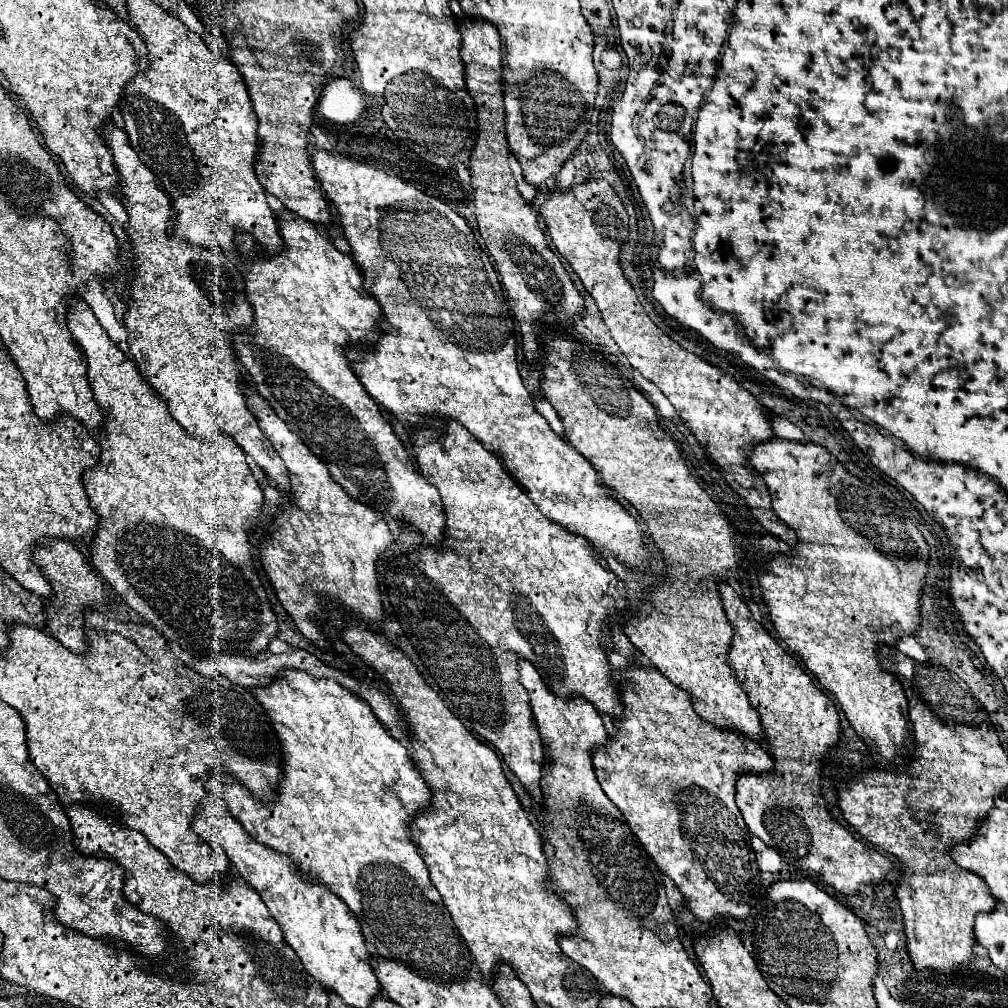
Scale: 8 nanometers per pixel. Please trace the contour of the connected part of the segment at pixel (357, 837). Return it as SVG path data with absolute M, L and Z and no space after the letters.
M284 670L280 672L270 686L266 688L252 688L250 690L254 694L254 698L264 706L264 710L268 712L268 718L270 718L270 724L280 740L280 750L282 750L282 768L284 768L284 776L280 778L280 784L276 788L276 802L262 802L262 800L256 800L248 790L246 786L242 786L232 774L228 774L228 770L224 766L214 766L210 770L210 780L208 780L208 790L214 792L218 798L222 796L224 802L228 804L232 816L246 828L246 832L278 850L278 852L284 852L288 854L296 866L310 878L314 880L320 880L322 884L326 884L338 898L342 898L348 908L354 912L354 916L358 918L360 922L360 928L362 928L362 934L366 938L368 944L372 944L372 950L376 954L382 954L382 958L396 958L396 962L402 962L402 964L408 964L414 972L418 972L420 976L428 976L430 980L434 982L458 982L458 980L468 980L468 978L478 978L478 968L468 952L468 946L466 942L462 940L462 936L458 934L456 926L452 924L452 918L448 914L448 910L444 908L442 904L442 898L438 894L438 890L432 886L430 878L428 878L428 870L424 866L424 860L420 858L420 854L416 852L416 848L412 846L412 842L408 842L408 822L412 822L412 818L416 816L416 812L422 808L428 806L430 802L430 790L426 786L426 782L422 780L420 772L416 772L410 756L408 756L408 750L398 742L394 740L390 734L386 734L386 730L382 728L380 720L374 716L370 704L360 698L358 694L346 690L342 684L338 684L336 680L328 680L328 678L314 678L302 670Z

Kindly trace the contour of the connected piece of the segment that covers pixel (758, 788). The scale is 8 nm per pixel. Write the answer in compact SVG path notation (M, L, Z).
M720 582L718 592L726 618L734 630L726 662L732 668L736 680L742 684L742 690L748 694L752 708L760 714L760 724L764 728L768 744L766 750L770 758L774 758L776 766L772 768L772 772L766 774L742 774L736 782L736 806L740 808L748 830L756 834L766 846L774 848L784 858L784 862L788 862L794 868L806 868L818 872L820 876L826 878L826 884L834 886L844 894L856 894L862 884L882 882L892 868L890 860L872 850L868 844L856 840L852 832L840 826L830 816L826 802L820 794L820 776L818 776L818 772L822 770L820 758L824 758L826 752L840 740L840 722L832 698L826 696L820 688L816 688L810 676L802 670L802 666L766 632L762 624L758 624L752 618L748 606L742 602L742 598L736 594L732 586Z

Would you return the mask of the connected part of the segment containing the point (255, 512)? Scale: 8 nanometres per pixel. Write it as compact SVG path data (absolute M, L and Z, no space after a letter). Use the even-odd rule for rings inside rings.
M80 296L72 298L72 302L68 302L68 320L66 322L68 322L68 330L70 330L72 338L84 350L84 356L86 356L86 362L88 362L88 382L90 382L96 404L104 412L104 424L98 428L98 444L102 448L100 462L94 468L84 470L84 474L82 474L82 482L84 482L84 488L88 492L90 506L98 514L98 528L96 528L96 534L90 542L92 566L96 566L96 570L102 574L102 578L116 590L116 594L120 594L124 598L124 602L130 608L134 608L144 620L148 620L154 628L158 628L164 634L166 640L176 642L182 650L186 650L192 656L198 656L198 658L200 656L214 656L218 652L258 654L262 650L268 650L270 640L278 634L278 622L276 622L276 616L270 608L270 602L266 598L262 582L260 582L260 578L258 578L258 574L252 566L254 556L252 556L252 544L250 544L250 532L258 522L258 516L262 512L260 508L262 508L262 502L264 502L262 490L260 490L256 478L252 476L250 468L260 468L260 466L249 454L242 452L242 448L232 440L233 438L222 434L222 432L214 432L210 438L198 438L198 436L190 436L184 430L184 426L176 426L176 414L172 414L172 412L168 414L168 406L164 406L164 394L160 394L160 390L156 390L156 386L152 386L152 382L146 382L142 378L134 360L130 360L110 340L110 336L100 326L100 322L96 320L90 306Z

